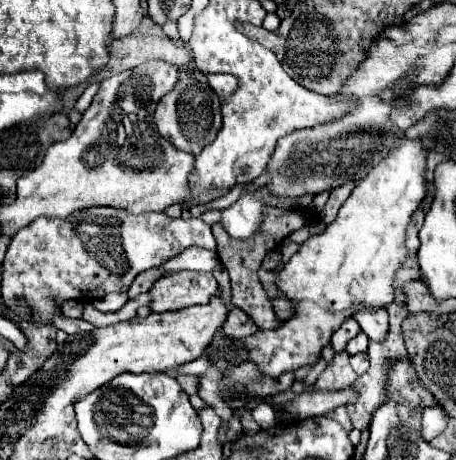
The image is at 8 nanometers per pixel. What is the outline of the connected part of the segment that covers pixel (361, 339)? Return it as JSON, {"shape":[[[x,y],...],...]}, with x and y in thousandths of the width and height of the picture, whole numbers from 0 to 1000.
{"shape":[[[792,720],[783,733],[774,733],[774,737],[761,746],[757,763],[761,763],[765,772],[779,772],[779,767],[792,767],[792,763],[805,763],[805,746],[809,746],[809,737],[805,737],[800,724]]]}

